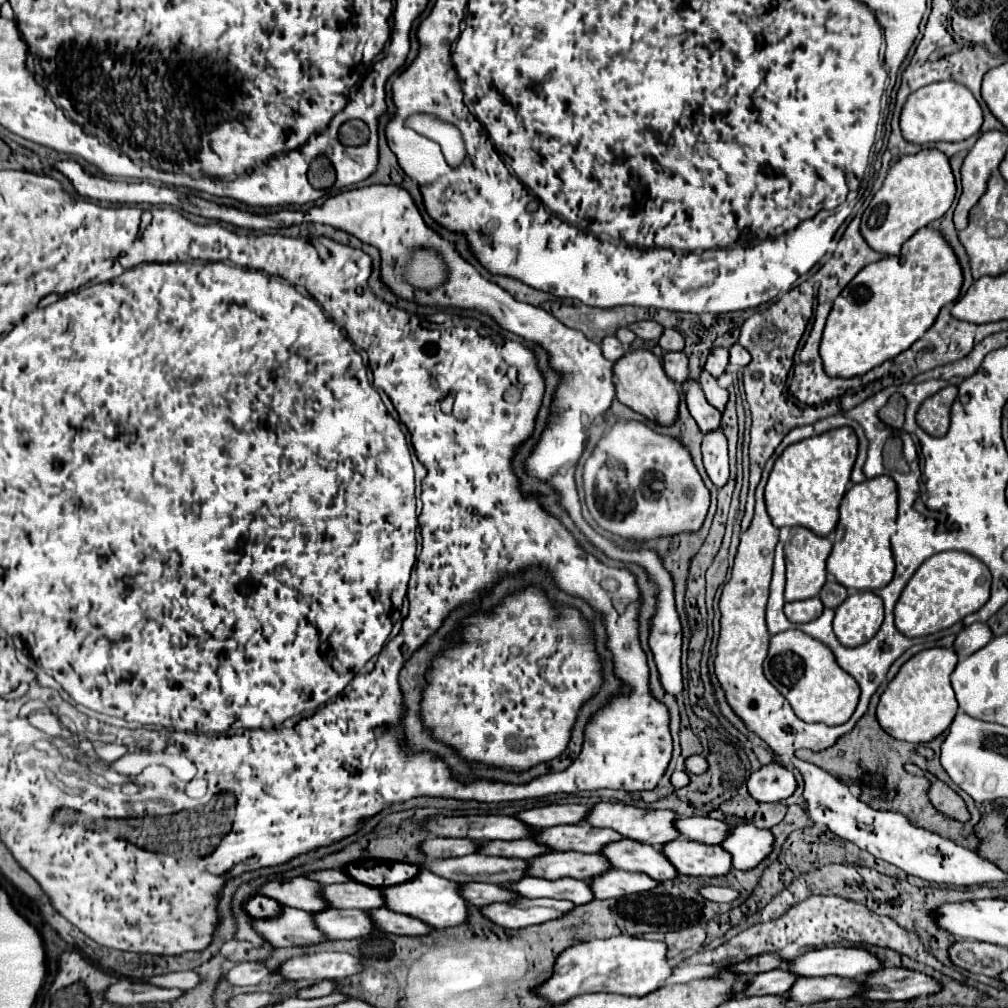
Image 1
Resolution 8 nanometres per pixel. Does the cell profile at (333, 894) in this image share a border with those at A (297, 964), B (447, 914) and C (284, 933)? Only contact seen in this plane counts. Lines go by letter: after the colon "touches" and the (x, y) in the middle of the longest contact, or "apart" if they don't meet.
A: apart
B: touches (382, 896)
C: apart

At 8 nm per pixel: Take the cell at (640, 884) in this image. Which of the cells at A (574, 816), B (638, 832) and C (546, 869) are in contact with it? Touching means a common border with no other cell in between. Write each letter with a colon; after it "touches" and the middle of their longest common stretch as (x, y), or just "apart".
A: apart
B: apart
C: touches (598, 875)

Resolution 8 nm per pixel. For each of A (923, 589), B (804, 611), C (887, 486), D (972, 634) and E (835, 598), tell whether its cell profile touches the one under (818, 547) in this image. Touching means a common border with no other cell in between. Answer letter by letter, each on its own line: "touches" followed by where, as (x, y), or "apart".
A: apart
B: touches (803, 599)
C: touches (826, 560)
D: apart
E: touches (822, 586)

